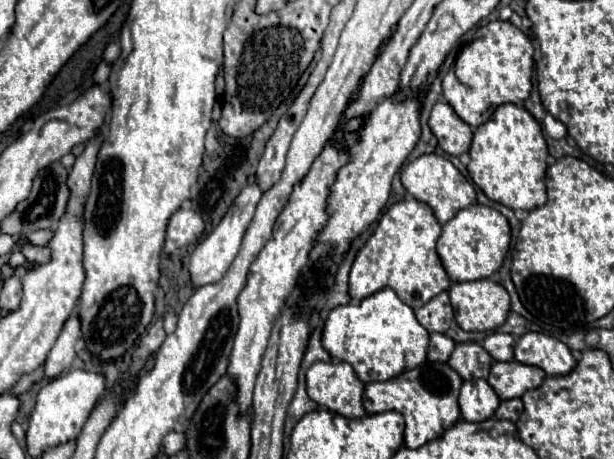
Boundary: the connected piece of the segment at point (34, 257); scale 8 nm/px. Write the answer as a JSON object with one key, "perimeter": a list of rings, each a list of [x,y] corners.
{"perimeter":[[[25,242],[21,246],[21,252],[25,254],[27,262],[33,262],[33,264],[41,264],[41,262],[49,260],[49,250],[45,246],[35,246],[31,242]]]}

